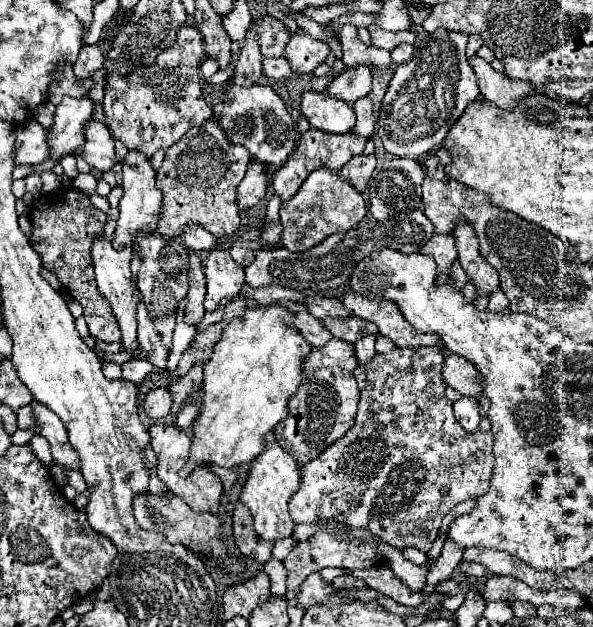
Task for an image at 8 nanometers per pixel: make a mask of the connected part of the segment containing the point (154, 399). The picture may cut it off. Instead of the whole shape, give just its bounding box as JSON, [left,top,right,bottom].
[143,388,173,420]

